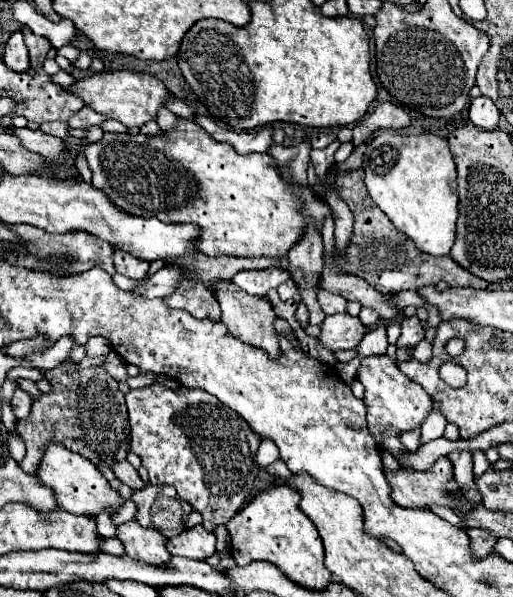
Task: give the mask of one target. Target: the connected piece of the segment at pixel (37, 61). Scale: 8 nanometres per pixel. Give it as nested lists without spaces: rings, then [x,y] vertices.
[[[23,27],[23,35],[25,35],[25,45],[29,49],[29,55],[31,55],[31,69],[37,69],[43,65],[47,51],[51,49],[51,43],[47,43],[45,37],[39,37],[31,33],[31,29],[25,29],[25,27]]]

